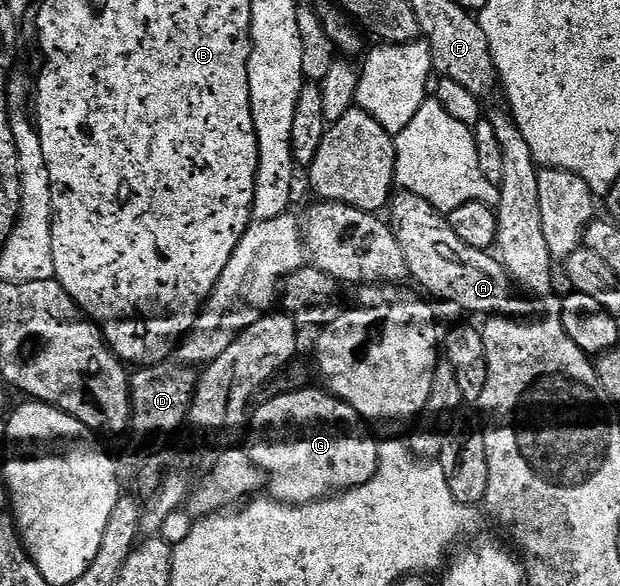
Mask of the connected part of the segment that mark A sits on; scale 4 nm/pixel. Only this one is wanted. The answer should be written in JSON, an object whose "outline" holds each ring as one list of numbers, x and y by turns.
{"outline":[[396,192,389,205,390,213,389,221,397,235,397,243,401,243,401,251,405,251,410,280,415,280,414,284,424,294,432,293,427,295,440,297,467,313,487,313,483,315,502,315,512,319,523,319,530,314,527,313,531,309,526,301,528,298,515,297,511,276,498,256,486,249,469,247,469,243,463,242,457,231,453,231,450,220,421,199,421,195]]}

